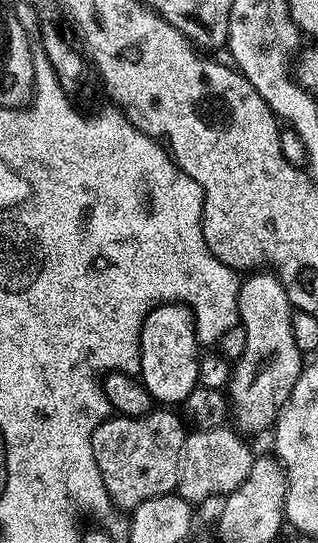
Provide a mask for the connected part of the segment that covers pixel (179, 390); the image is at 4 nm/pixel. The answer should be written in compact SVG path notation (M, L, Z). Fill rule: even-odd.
M159 304L148 309L140 331L140 370L138 378L150 390L153 401L164 406L180 406L198 387L198 366L202 345L196 339L196 317L187 304Z

